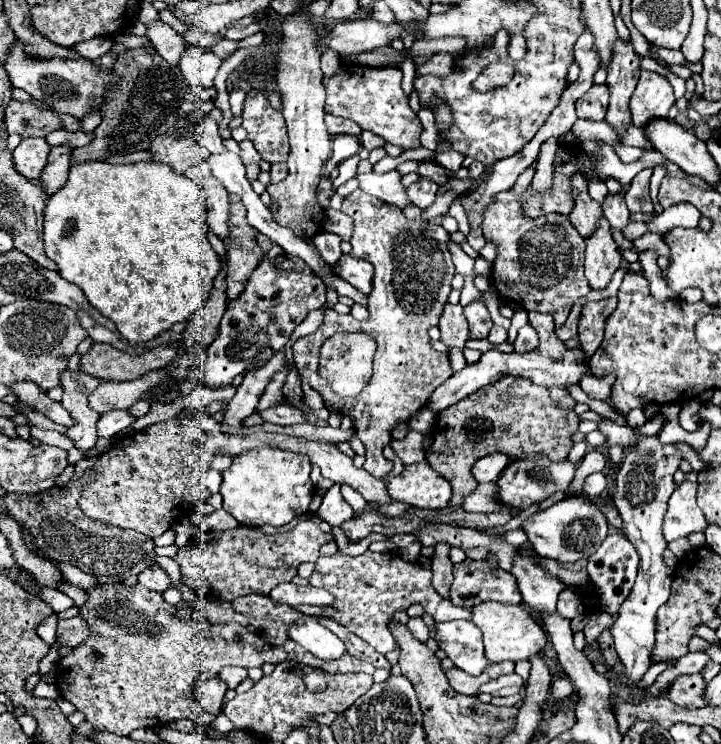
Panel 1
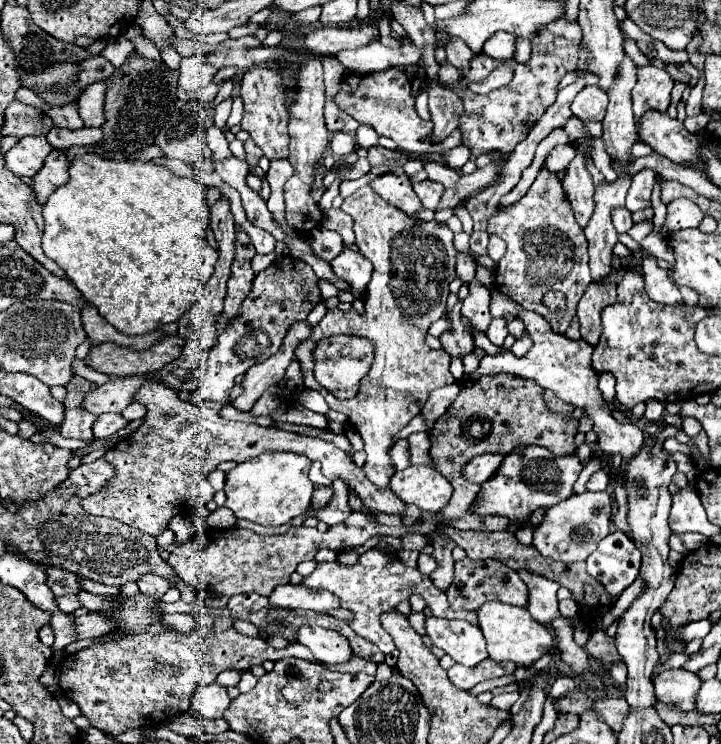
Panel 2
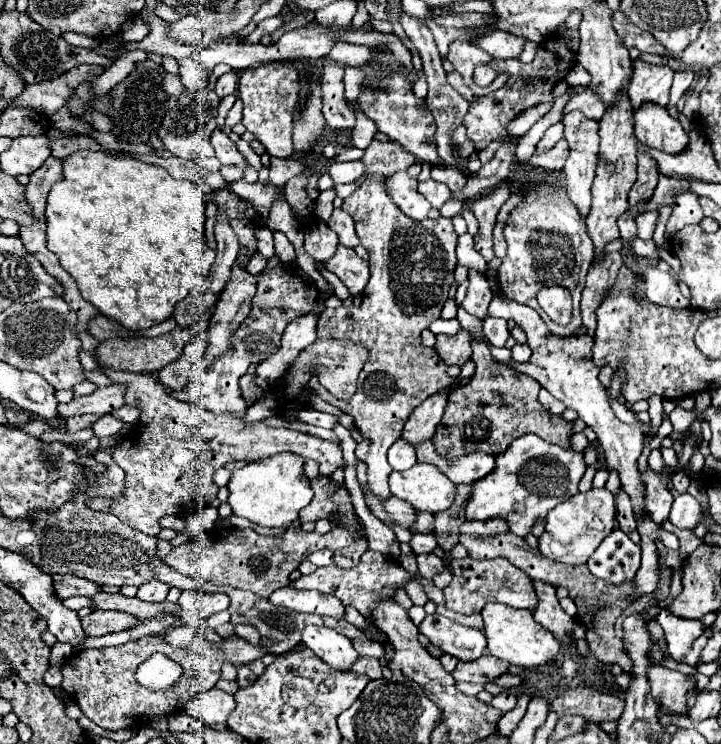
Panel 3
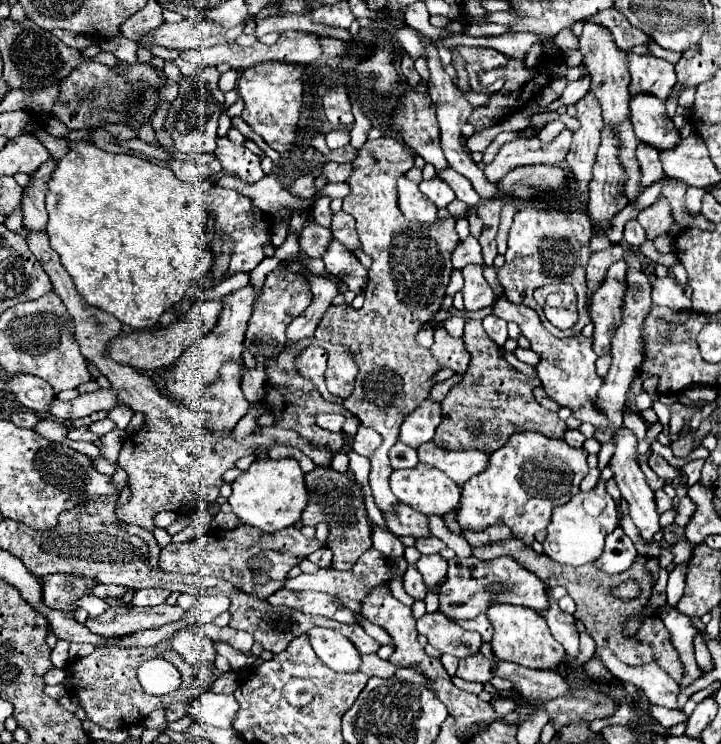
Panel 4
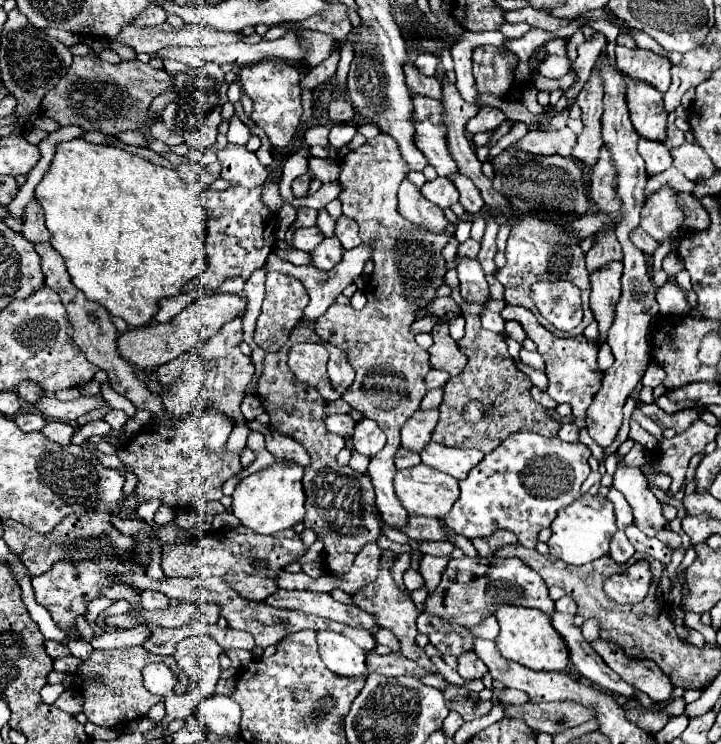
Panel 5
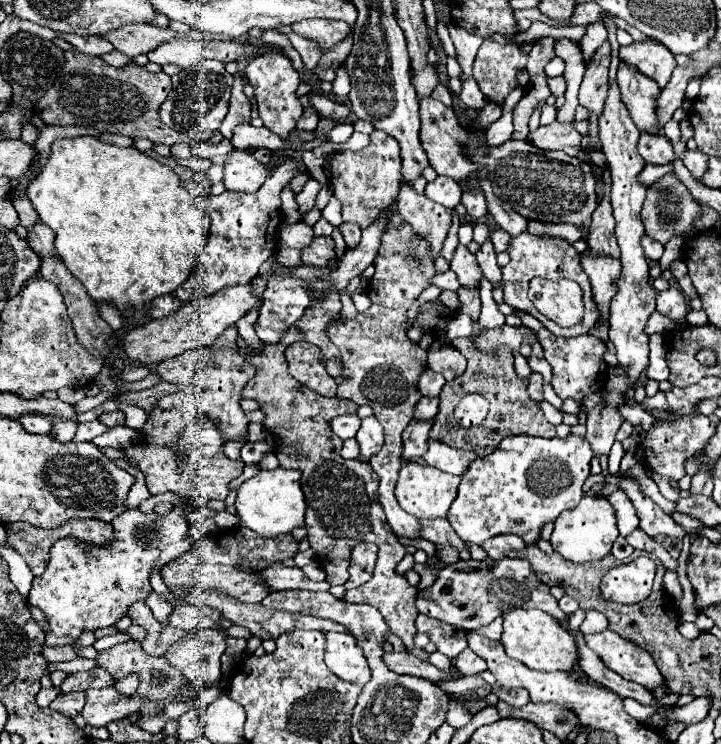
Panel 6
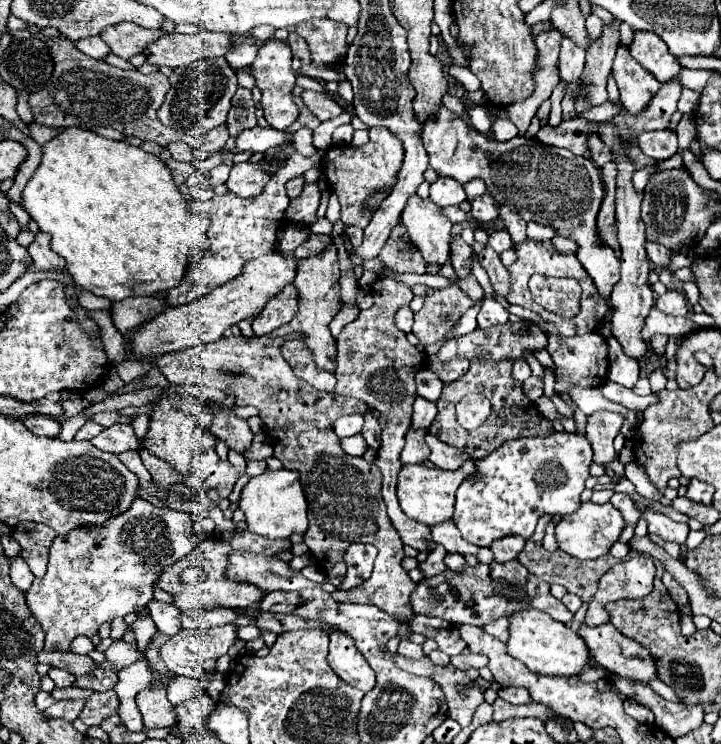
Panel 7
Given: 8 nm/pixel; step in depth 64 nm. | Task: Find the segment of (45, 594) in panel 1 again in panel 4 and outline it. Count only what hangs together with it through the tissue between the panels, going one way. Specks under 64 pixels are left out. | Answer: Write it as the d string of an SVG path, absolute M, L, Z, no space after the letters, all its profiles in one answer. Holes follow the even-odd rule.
M86 596L84 600L80 600L80 606L88 612L88 618L94 618L94 616L98 616L98 614L102 614L104 610L110 608L108 600L96 598L96 596Z

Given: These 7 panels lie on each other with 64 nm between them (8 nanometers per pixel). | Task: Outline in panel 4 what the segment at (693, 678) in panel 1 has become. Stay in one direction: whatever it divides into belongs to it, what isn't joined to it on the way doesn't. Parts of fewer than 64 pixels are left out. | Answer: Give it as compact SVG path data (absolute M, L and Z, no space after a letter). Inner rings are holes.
M596 648L596 654L604 662L604 666L616 674L622 682L632 682L636 688L644 692L644 696L658 706L676 708L676 696L678 696L678 682L674 682L658 664L642 664L642 666L630 666L616 658L610 648Z

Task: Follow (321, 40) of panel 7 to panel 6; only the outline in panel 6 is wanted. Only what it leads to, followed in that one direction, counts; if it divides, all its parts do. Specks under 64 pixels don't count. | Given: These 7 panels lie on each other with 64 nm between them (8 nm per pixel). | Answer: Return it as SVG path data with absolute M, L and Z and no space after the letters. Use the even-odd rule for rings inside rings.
M304 20L304 22L296 22L292 24L292 30L308 40L312 40L314 44L318 44L320 54L324 56L332 46L340 44L346 34L350 32L350 26L344 24L342 20Z

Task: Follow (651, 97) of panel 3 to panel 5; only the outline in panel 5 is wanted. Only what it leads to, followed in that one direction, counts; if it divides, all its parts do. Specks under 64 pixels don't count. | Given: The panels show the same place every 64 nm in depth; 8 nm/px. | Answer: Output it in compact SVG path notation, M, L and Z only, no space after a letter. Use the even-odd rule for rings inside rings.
M607 20L590 21L587 26L594 28L599 32L602 32L606 36L608 42L615 41L616 39L614 33L617 33L617 27L612 25ZM618 46L616 58L618 58L618 68L624 74L644 80L644 82L656 86L660 92L668 90L672 62L666 56L660 56L660 54L656 54L652 50L644 50L644 48Z

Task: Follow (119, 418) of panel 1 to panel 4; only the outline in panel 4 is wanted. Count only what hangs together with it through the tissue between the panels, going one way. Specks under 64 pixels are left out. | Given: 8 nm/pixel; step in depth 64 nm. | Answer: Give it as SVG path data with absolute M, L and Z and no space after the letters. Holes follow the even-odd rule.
M104 418L104 420L100 420L100 422L92 422L90 426L88 426L88 430L90 432L94 432L94 434L98 434L98 436L102 436L102 434L106 434L106 432L110 432L110 430L114 430L116 426L114 426L114 422L112 420L108 420L108 418Z

